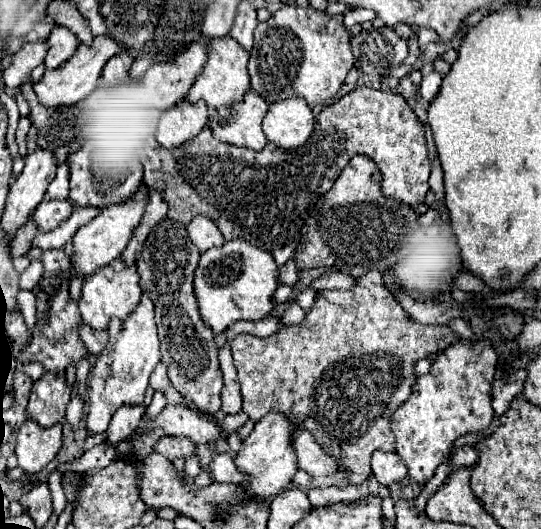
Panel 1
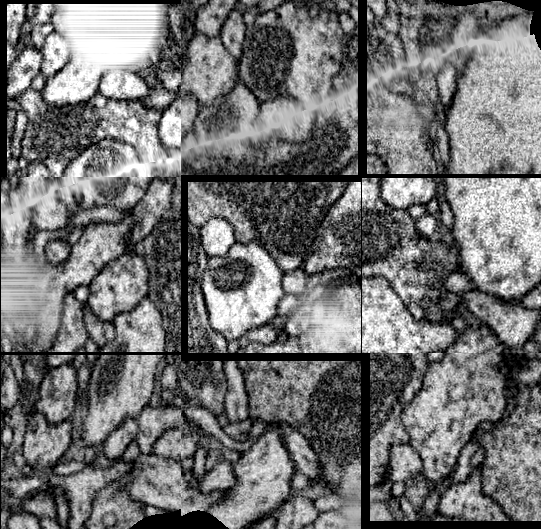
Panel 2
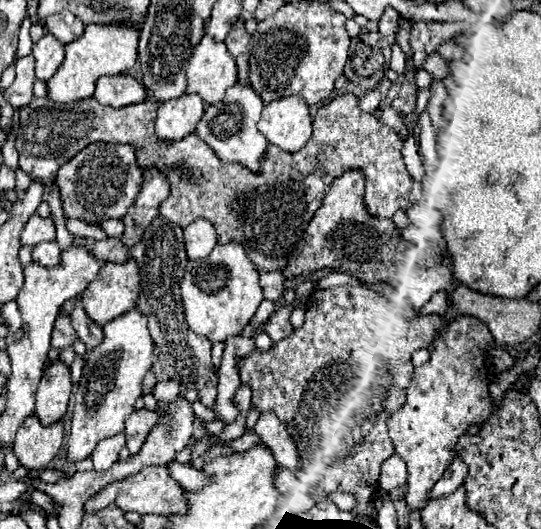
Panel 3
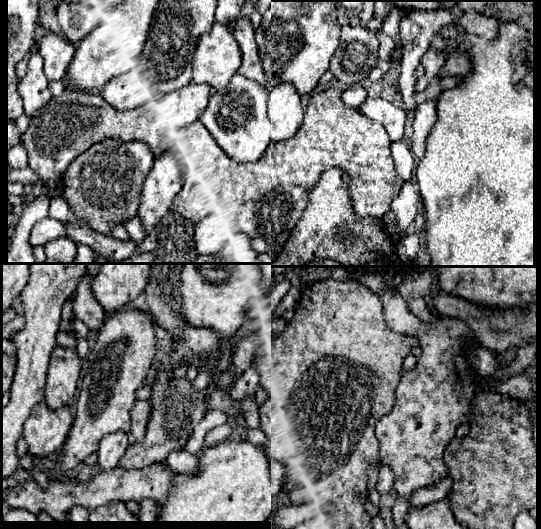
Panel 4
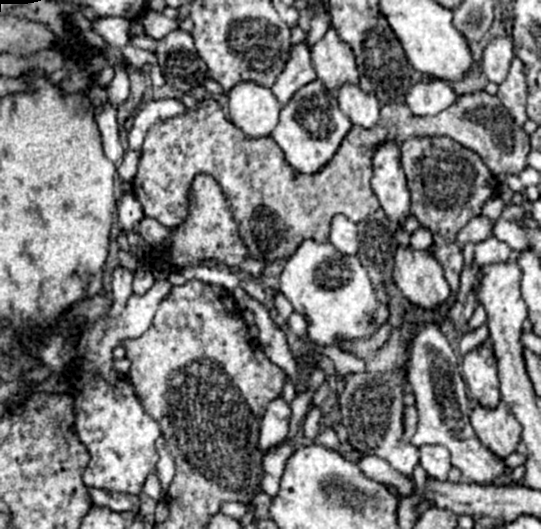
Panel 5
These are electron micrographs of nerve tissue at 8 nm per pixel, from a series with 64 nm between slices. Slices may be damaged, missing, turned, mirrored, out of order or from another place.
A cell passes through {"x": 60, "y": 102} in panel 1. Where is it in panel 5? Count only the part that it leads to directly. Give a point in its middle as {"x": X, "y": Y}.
{"x": 433, "y": 46}

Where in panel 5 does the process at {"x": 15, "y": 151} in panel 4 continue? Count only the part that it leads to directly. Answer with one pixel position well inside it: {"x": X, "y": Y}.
{"x": 535, "y": 160}

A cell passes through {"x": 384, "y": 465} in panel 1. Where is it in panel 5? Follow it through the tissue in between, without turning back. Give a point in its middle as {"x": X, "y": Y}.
{"x": 151, "y": 485}

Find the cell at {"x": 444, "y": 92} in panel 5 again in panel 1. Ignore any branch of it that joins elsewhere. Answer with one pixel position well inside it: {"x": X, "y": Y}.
{"x": 116, "y": 69}

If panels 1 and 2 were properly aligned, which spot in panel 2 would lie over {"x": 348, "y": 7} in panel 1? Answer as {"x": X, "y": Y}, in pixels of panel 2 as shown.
{"x": 339, "y": 7}

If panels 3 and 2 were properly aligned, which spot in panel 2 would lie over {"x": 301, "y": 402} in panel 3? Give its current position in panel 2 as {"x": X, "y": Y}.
{"x": 309, "y": 403}

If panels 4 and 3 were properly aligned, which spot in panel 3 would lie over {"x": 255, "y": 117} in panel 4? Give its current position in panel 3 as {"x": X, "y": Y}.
{"x": 247, "y": 128}

